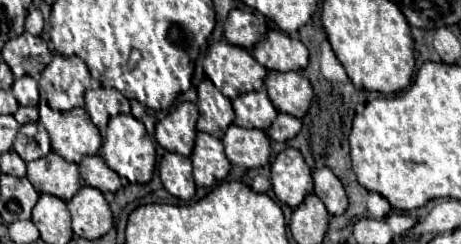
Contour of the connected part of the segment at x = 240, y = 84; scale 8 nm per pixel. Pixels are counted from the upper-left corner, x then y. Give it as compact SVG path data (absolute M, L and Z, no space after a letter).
M227 41L213 43L203 59L203 69L213 85L229 99L241 93L263 89L267 69L259 65L247 49L229 45Z

